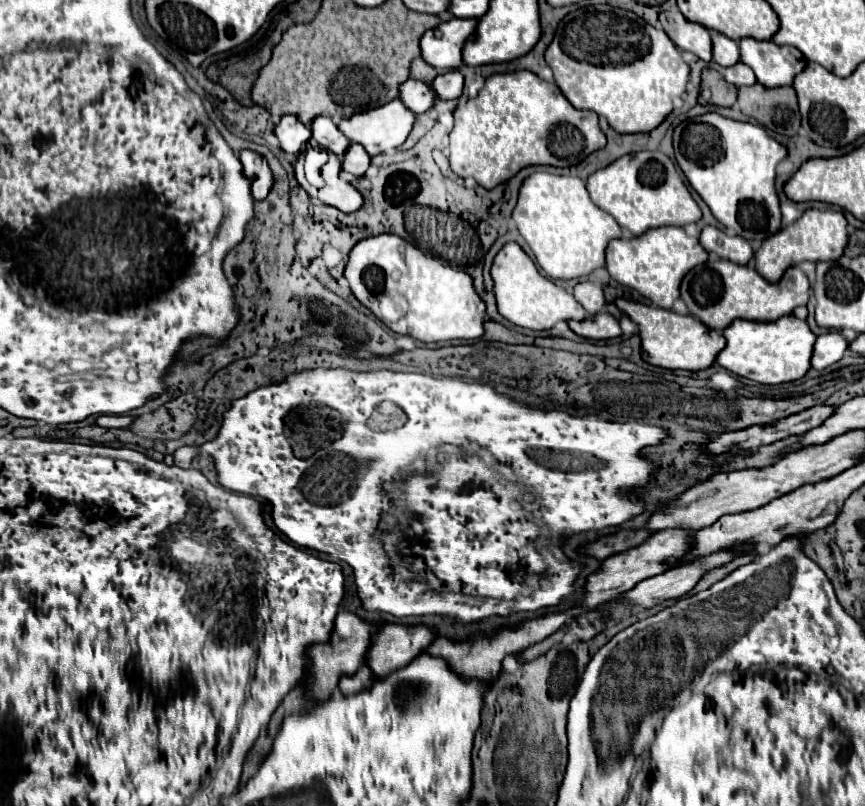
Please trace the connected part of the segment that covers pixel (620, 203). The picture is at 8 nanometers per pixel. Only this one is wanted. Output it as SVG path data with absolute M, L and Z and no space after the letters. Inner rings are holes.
M640 151L634 155L624 155L590 175L586 187L592 201L632 235L642 235L664 225L684 227L702 219L702 211L684 185L676 163L662 151Z

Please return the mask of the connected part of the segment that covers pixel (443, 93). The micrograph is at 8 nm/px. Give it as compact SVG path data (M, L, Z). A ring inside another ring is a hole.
M448 71L444 75L438 75L432 85L436 87L436 95L440 95L440 99L458 99L462 95L464 75L458 71Z

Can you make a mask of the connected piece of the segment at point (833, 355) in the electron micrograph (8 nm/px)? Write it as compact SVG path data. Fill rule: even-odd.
M830 331L816 339L814 355L812 355L812 367L814 369L826 369L832 363L840 361L844 357L844 351L848 349L848 341L838 333Z

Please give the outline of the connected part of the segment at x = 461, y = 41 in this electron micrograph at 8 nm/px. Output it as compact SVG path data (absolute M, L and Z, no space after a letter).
M452 19L424 33L420 47L426 63L440 69L458 69L462 65L462 49L476 31L478 19Z

